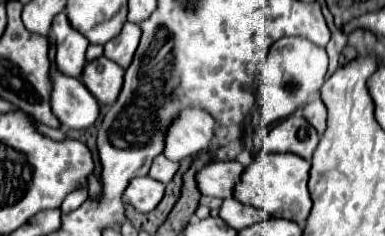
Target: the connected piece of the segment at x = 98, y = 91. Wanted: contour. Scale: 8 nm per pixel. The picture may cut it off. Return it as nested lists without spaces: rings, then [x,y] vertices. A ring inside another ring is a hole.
[[[100,56],[92,62],[88,62],[82,70],[82,82],[84,86],[92,92],[92,96],[100,102],[100,104],[112,104],[122,88],[122,78],[124,78],[124,70]]]

